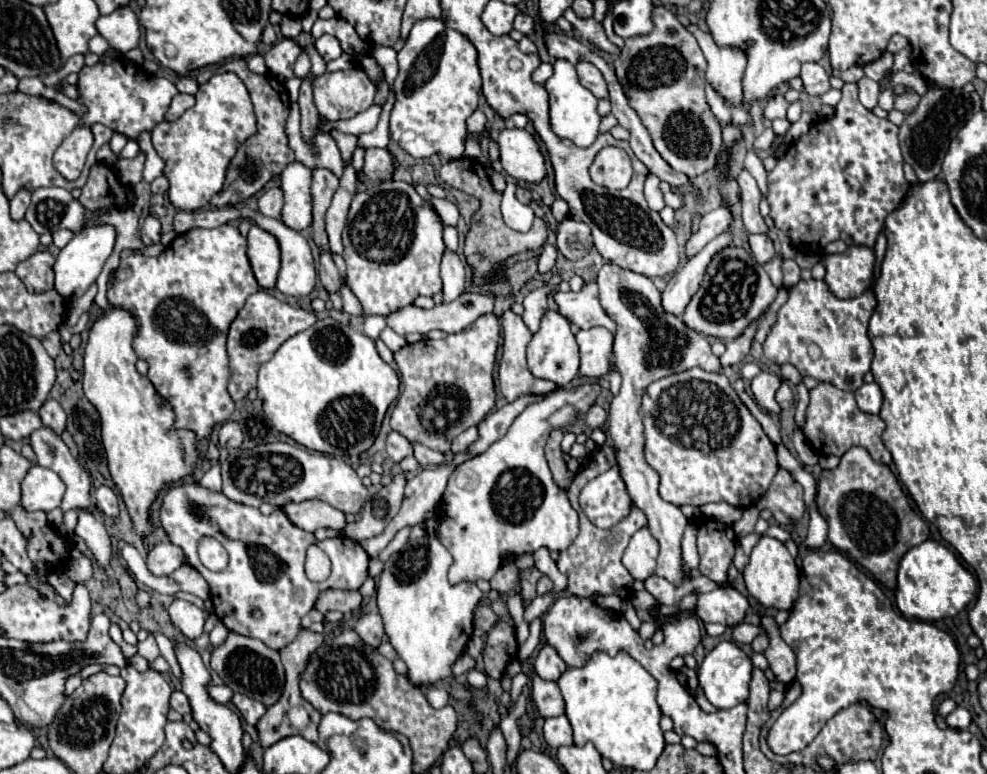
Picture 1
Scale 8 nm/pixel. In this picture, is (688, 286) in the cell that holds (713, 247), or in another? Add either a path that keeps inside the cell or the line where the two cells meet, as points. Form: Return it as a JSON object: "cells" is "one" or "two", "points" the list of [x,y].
{"cells":"one","points":[[695,267]]}

